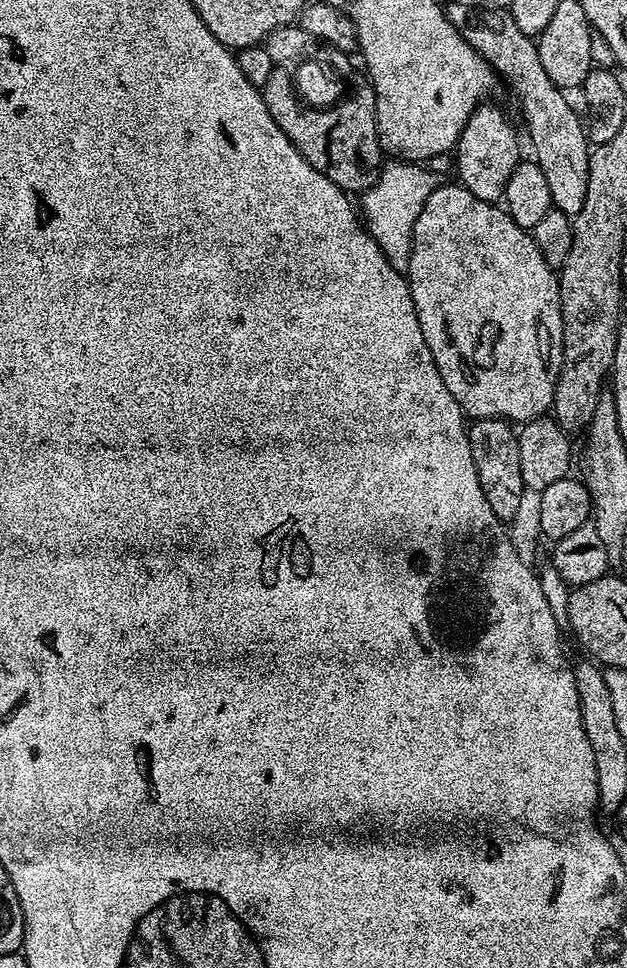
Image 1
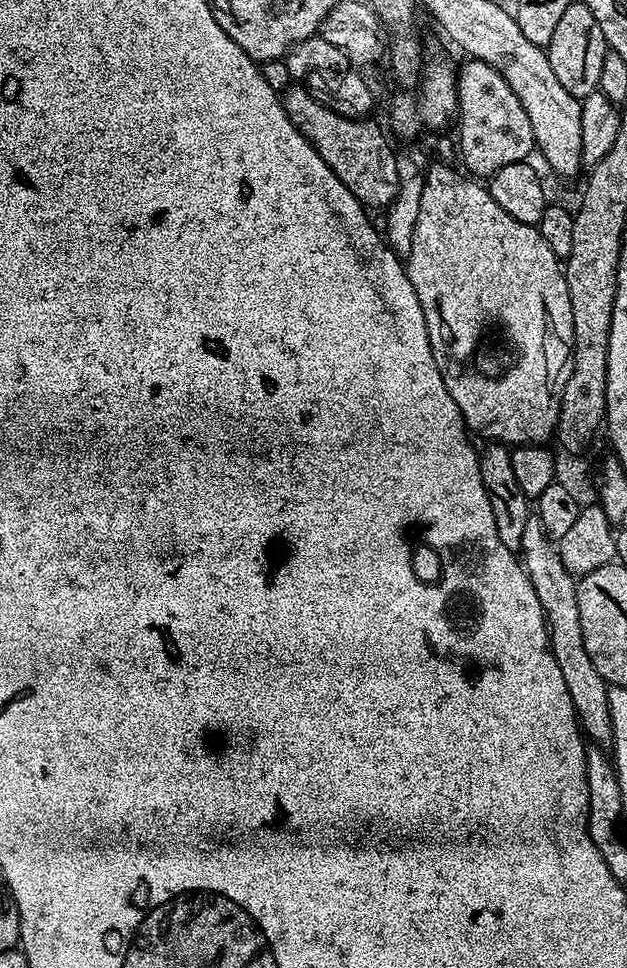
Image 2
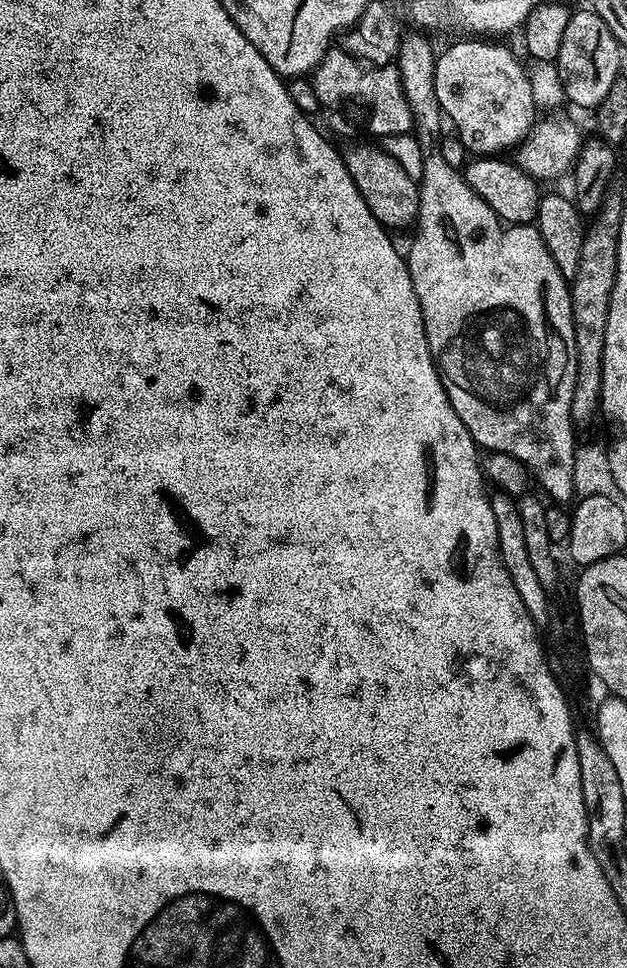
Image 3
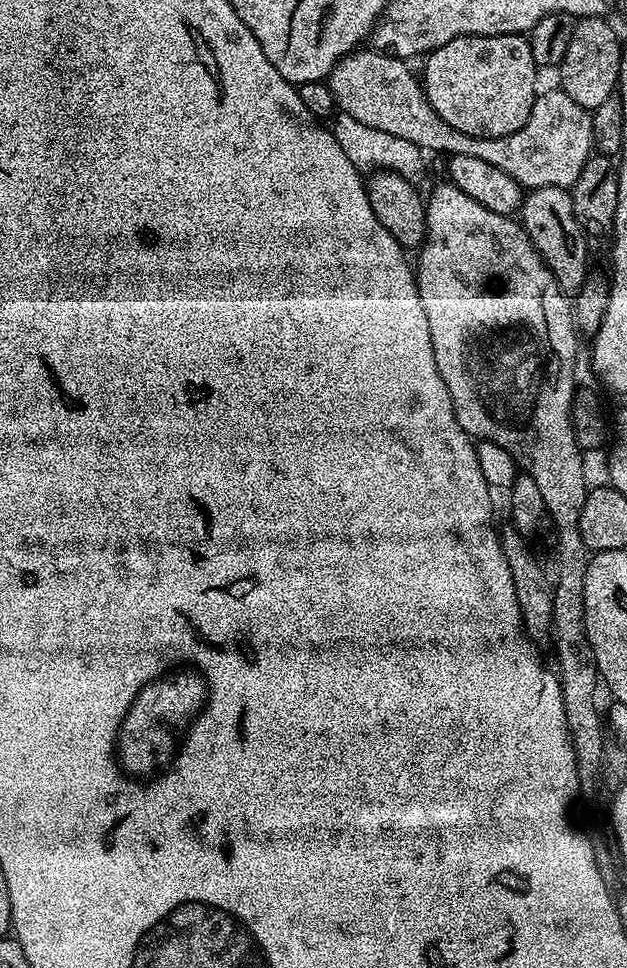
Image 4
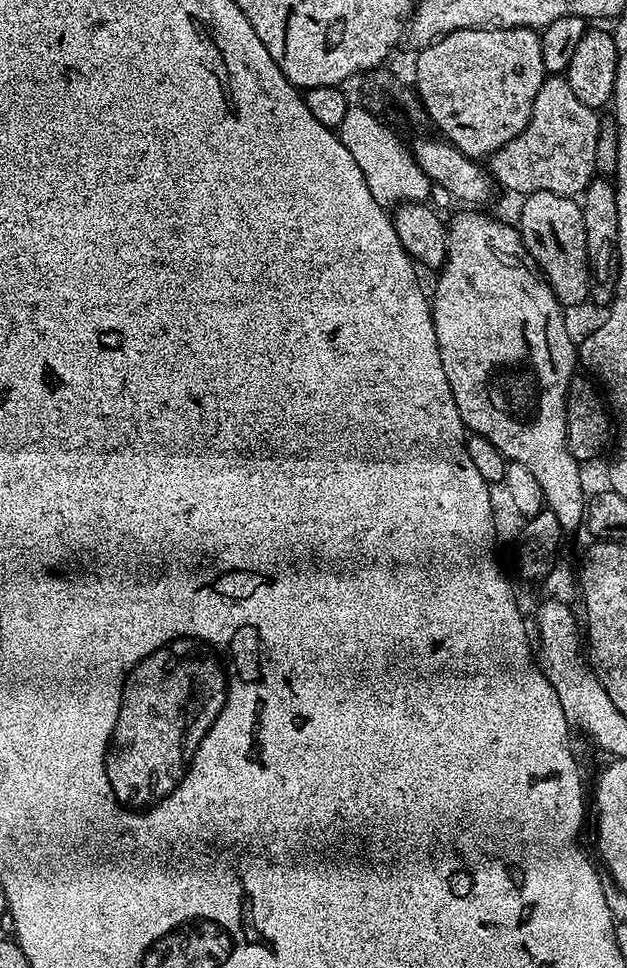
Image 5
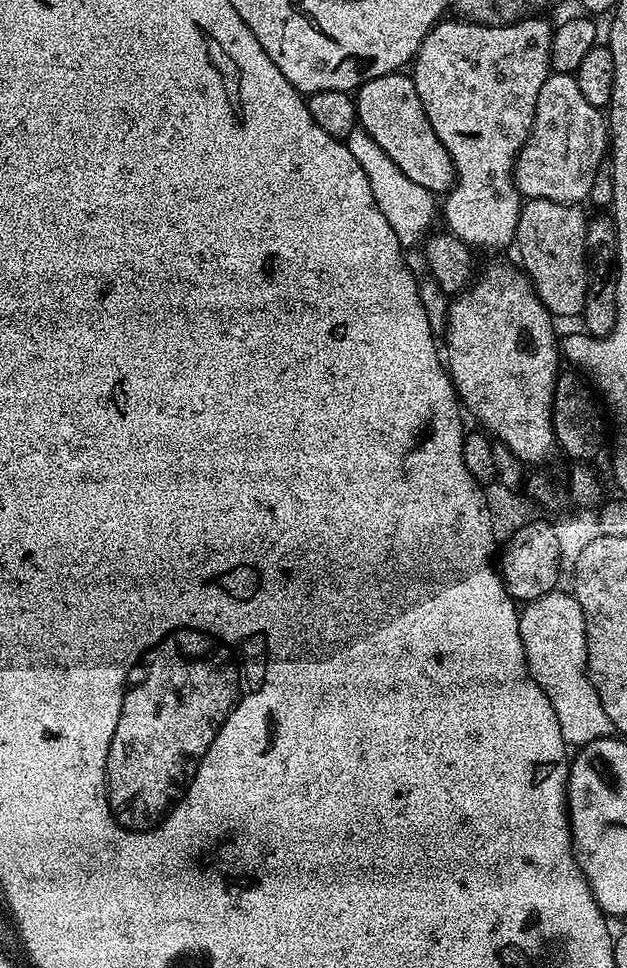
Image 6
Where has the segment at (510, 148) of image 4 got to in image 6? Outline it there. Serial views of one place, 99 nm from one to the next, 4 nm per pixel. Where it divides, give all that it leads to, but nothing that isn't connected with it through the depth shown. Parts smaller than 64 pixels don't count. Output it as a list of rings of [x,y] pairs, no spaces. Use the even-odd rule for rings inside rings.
[[[552,72],[538,94],[534,122],[522,150],[516,156],[511,183],[529,200],[549,200],[559,204],[587,201],[594,186],[594,174],[606,159],[610,133],[603,111],[586,102],[575,75]]]

